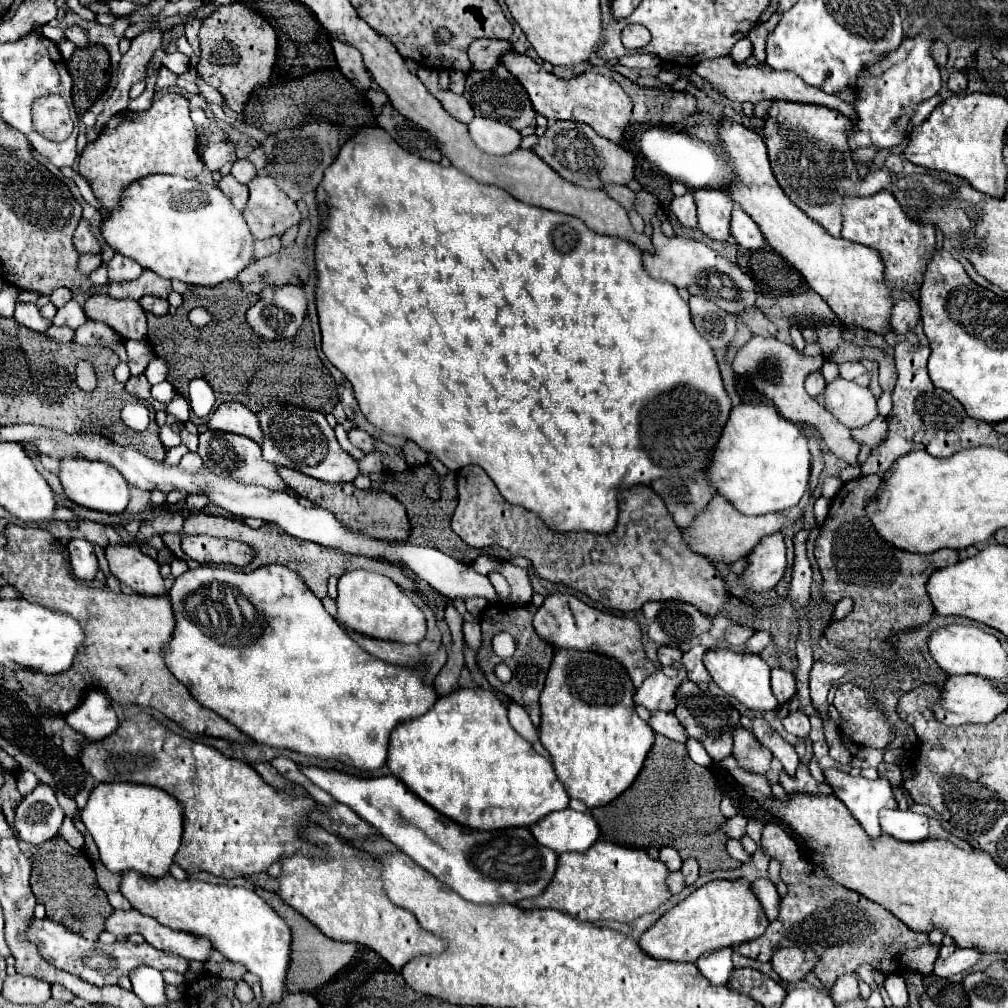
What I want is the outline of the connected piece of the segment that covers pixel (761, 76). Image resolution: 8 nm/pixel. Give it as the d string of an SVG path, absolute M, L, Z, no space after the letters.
M720 56L720 58L708 58L696 66L698 76L702 76L706 82L712 84L716 92L720 92L724 98L734 100L734 102L752 102L758 104L762 100L788 100L788 102L804 102L804 104L822 104L834 110L840 110L844 116L848 116L856 124L856 110L852 104L842 102L840 98L820 92L818 88L812 88L800 80L794 72L776 72L766 66L746 66L746 64L736 64L732 56Z

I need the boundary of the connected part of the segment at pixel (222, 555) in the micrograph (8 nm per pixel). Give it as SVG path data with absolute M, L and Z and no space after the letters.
M208 535L183 536L182 549L200 564L232 564L238 568L248 566L256 556L250 544Z

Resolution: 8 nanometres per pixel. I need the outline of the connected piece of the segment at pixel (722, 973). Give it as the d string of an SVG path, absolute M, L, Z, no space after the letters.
M722 948L716 952L706 952L696 960L696 968L712 984L728 984L732 972L732 948Z

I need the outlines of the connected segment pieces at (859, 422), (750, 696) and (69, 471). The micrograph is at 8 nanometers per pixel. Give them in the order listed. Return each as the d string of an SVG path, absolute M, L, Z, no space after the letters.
M840 376L826 386L824 406L850 430L866 426L878 414L876 398L872 396L872 392Z
M712 648L704 654L704 666L708 668L712 680L730 696L740 700L752 710L766 712L774 710L778 706L778 700L772 694L770 688L770 668L768 664L758 656L750 652L734 652L732 648Z
M68 456L68 460L60 460L58 478L64 488L64 494L90 510L100 510L106 514L120 514L128 506L128 484L116 468L104 464L102 460L80 460L80 456Z

